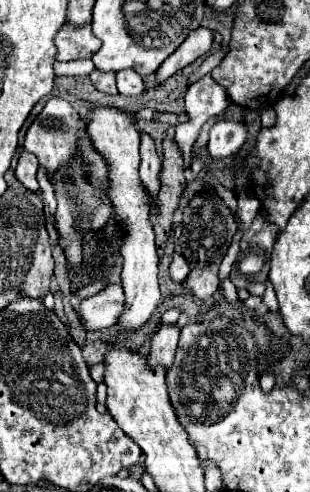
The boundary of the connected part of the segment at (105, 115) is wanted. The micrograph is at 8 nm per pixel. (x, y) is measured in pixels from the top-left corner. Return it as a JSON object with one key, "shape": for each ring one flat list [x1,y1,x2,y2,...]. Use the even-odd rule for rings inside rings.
{"shape":[[100,106,100,108,90,108,88,114,88,134,92,136,92,142,96,150,106,158,110,172,108,178,112,182,110,190,110,200,114,204,114,218,124,224,126,236,120,248,120,254,124,258,122,266,122,288,126,294,124,310,118,318,118,326,122,334,132,334,138,328,142,328,148,318,156,312,158,302,160,302,160,286,158,286,158,256,156,256,156,246,154,246,154,230,148,220,148,198,144,198,144,186,142,180,138,178,138,164,140,164,140,134,136,130,138,118,144,120,154,120,155,114,163,112,149,108,144,108,137,115,128,116,112,106]]}

